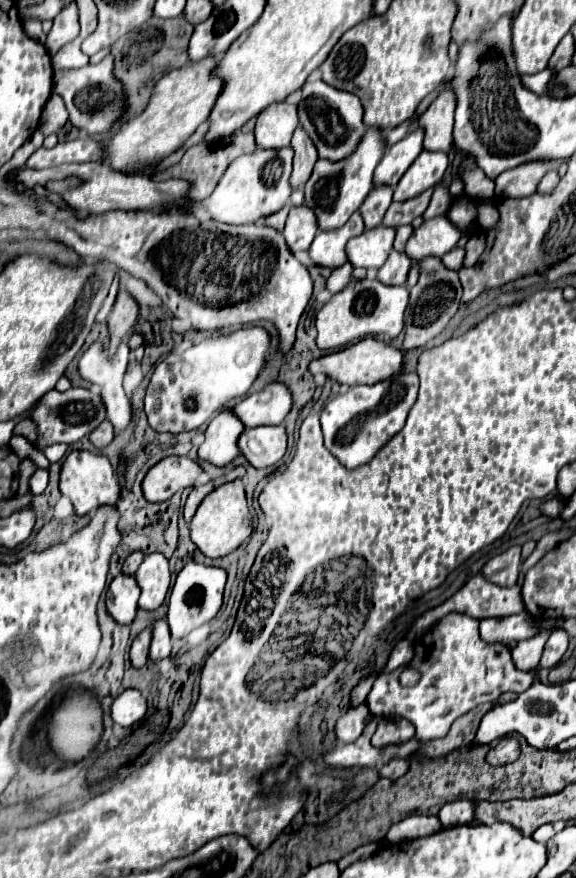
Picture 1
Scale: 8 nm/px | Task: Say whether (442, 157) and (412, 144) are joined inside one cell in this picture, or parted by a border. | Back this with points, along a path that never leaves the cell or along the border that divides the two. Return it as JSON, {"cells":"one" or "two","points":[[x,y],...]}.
{"cells":"two","points":[[393,187],[396,187],[404,172],[416,160],[420,152],[425,149]]}

